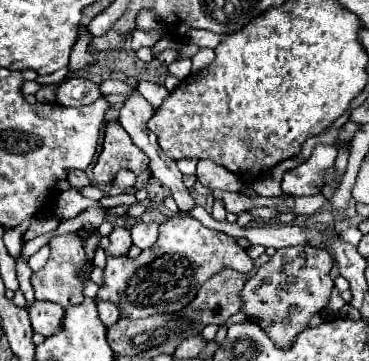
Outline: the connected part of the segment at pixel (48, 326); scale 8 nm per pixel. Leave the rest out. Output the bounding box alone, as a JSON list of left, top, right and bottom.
[28,302,64,336]

